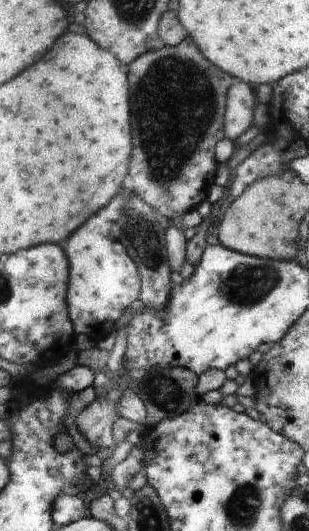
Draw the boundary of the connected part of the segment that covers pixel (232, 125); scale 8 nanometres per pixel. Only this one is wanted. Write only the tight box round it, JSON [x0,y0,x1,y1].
[224,82,257,141]

